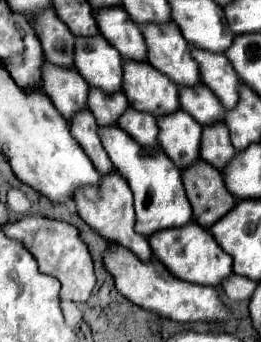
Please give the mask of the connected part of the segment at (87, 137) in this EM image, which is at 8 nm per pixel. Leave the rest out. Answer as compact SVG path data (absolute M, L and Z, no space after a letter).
M82 110L82 114L78 114L78 118L72 122L72 136L78 140L78 144L84 148L84 152L88 154L88 158L92 160L94 168L102 174L108 176L114 172L114 166L100 142L98 136L98 124L96 118L90 114L90 110Z

